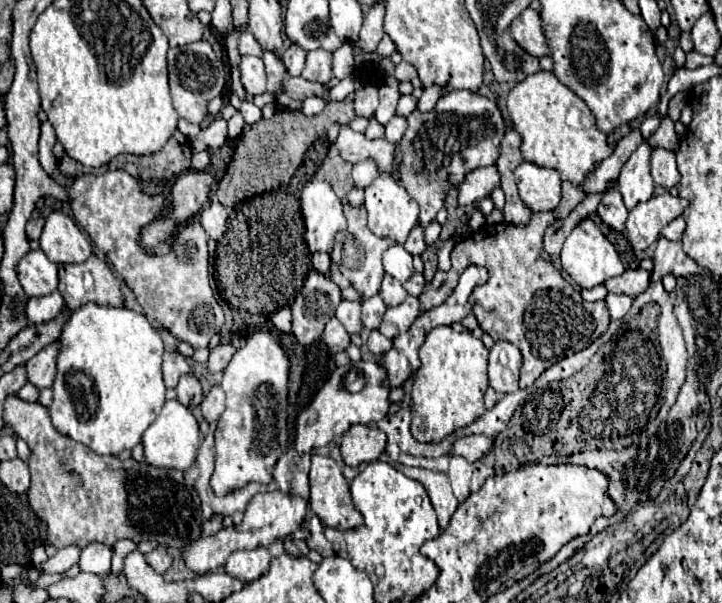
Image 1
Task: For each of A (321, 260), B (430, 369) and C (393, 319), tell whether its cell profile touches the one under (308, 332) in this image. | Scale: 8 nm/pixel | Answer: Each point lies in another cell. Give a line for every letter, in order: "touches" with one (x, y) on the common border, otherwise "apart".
A: touches (320, 273)
B: apart
C: apart

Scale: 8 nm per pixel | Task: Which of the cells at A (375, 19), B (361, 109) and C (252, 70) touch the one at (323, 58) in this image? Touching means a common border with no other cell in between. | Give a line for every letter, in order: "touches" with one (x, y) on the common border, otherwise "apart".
A: apart
B: apart
C: apart

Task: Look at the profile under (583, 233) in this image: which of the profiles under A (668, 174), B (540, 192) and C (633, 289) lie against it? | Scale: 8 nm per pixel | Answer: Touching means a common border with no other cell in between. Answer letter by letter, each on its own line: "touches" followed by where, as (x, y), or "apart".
A: apart
B: apart
C: touches (614, 276)

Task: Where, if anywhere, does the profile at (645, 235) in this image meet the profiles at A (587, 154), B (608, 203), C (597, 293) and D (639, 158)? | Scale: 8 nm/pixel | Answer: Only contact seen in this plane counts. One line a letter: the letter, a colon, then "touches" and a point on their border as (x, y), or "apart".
A: apart
B: touches (626, 221)
C: apart
D: touches (641, 202)

